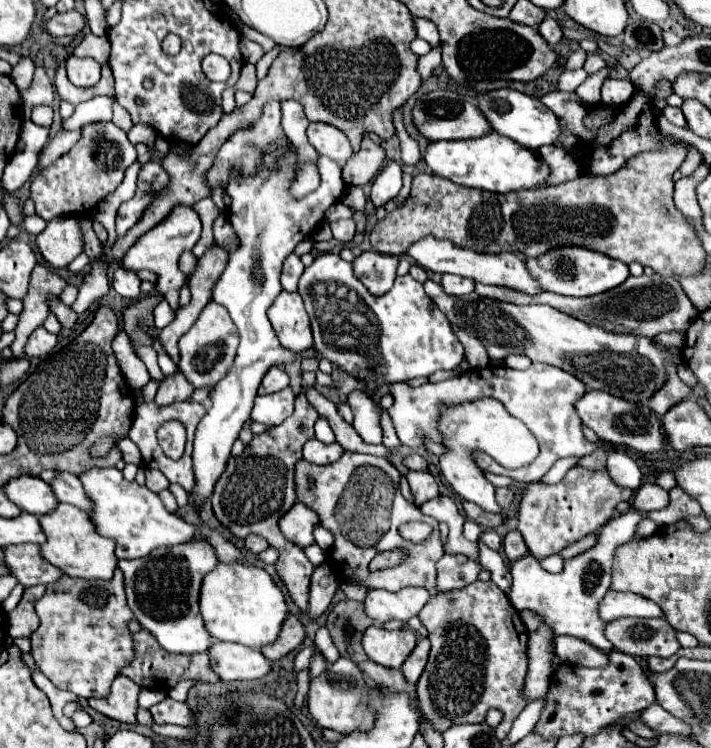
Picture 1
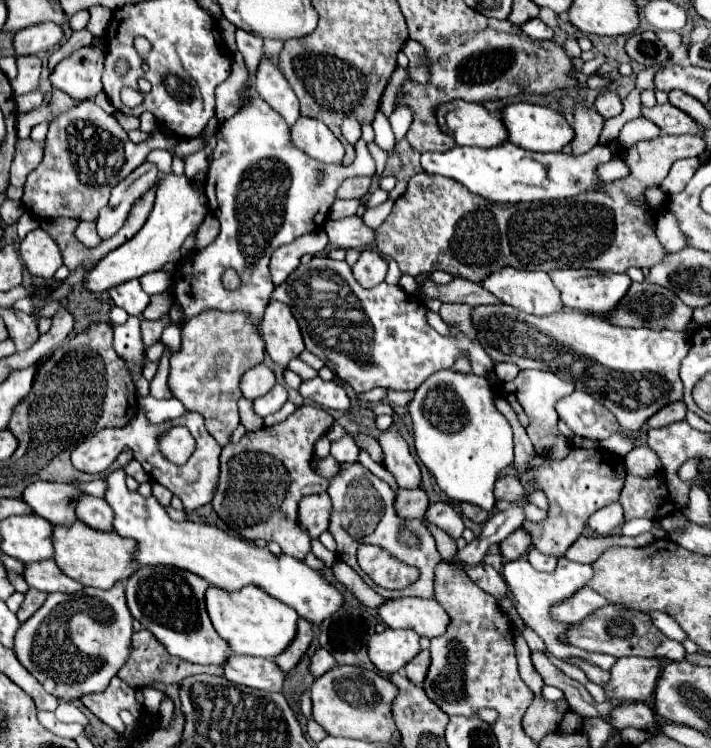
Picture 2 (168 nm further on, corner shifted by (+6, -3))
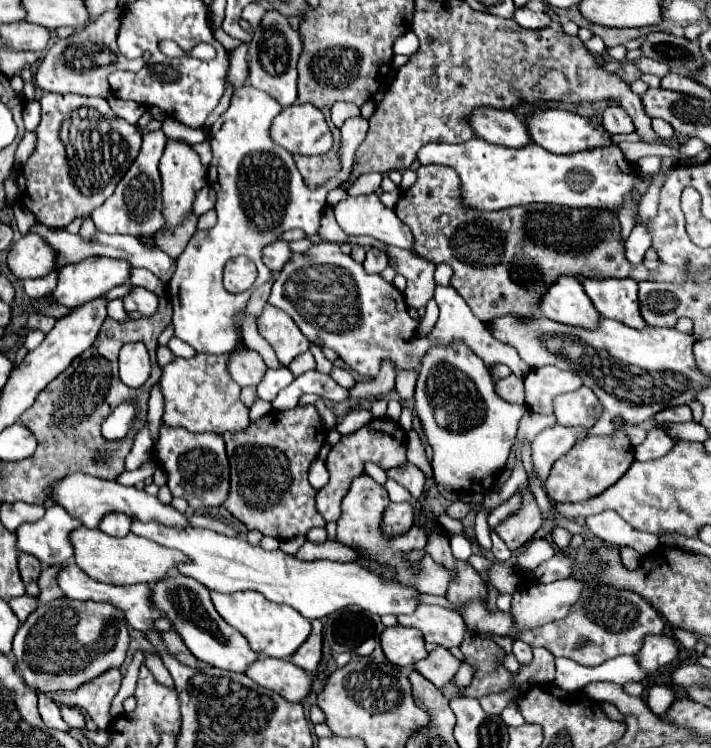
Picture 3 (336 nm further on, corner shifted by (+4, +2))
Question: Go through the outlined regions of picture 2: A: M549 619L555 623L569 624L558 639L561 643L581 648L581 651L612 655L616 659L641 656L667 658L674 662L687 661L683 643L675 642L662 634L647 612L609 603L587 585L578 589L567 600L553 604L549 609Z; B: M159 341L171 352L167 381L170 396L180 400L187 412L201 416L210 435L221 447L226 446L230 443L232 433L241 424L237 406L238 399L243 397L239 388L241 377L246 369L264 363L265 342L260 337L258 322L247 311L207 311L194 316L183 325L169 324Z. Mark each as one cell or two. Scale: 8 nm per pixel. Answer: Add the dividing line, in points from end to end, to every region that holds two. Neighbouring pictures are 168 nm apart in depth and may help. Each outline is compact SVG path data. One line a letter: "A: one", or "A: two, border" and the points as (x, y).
A: two, border (608, 602), (588, 615), (569, 625)
B: two, border (180, 325), (180, 349), (171, 354)

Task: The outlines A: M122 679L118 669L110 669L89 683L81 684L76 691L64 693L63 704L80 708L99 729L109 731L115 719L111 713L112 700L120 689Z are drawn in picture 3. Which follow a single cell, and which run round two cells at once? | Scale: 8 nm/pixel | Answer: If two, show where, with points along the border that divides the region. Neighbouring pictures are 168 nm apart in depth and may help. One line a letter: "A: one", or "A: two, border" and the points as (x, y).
A: one

